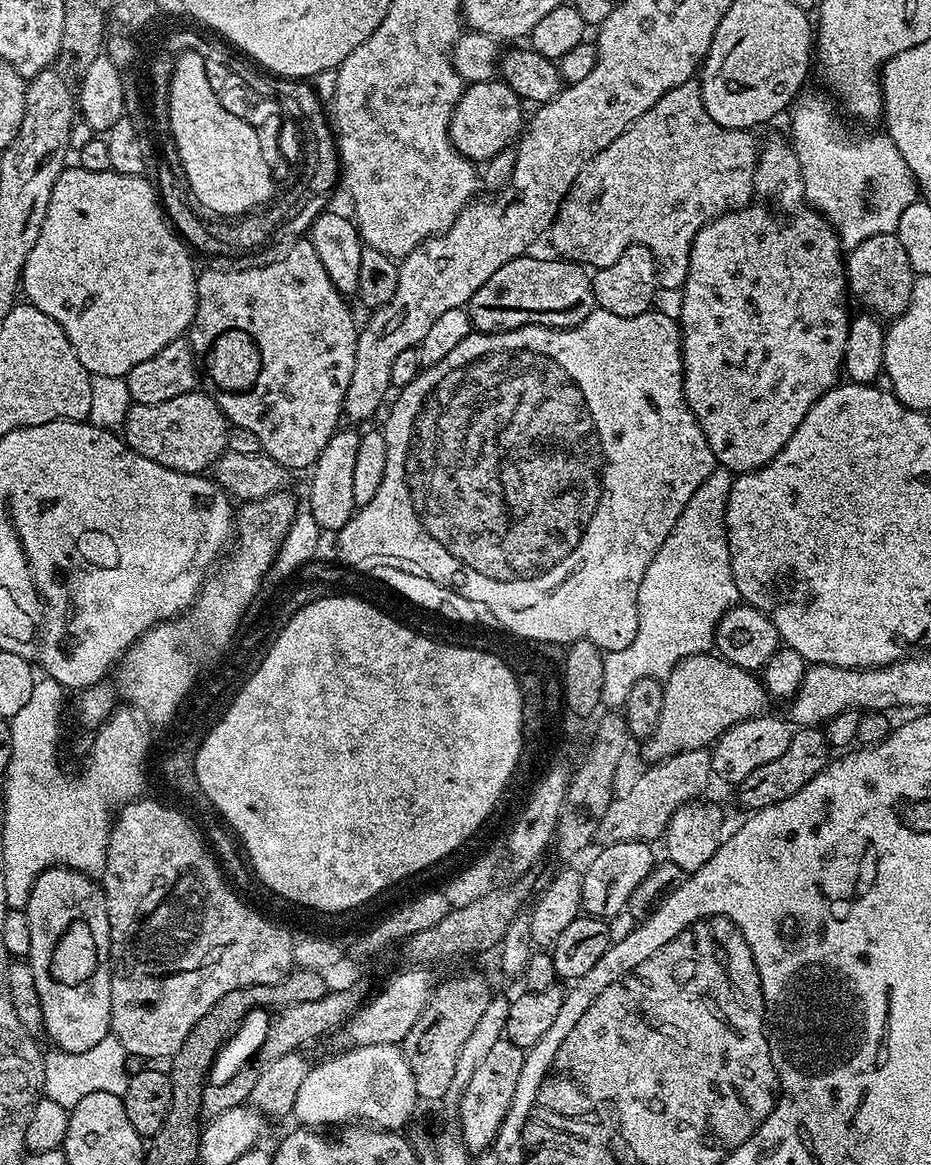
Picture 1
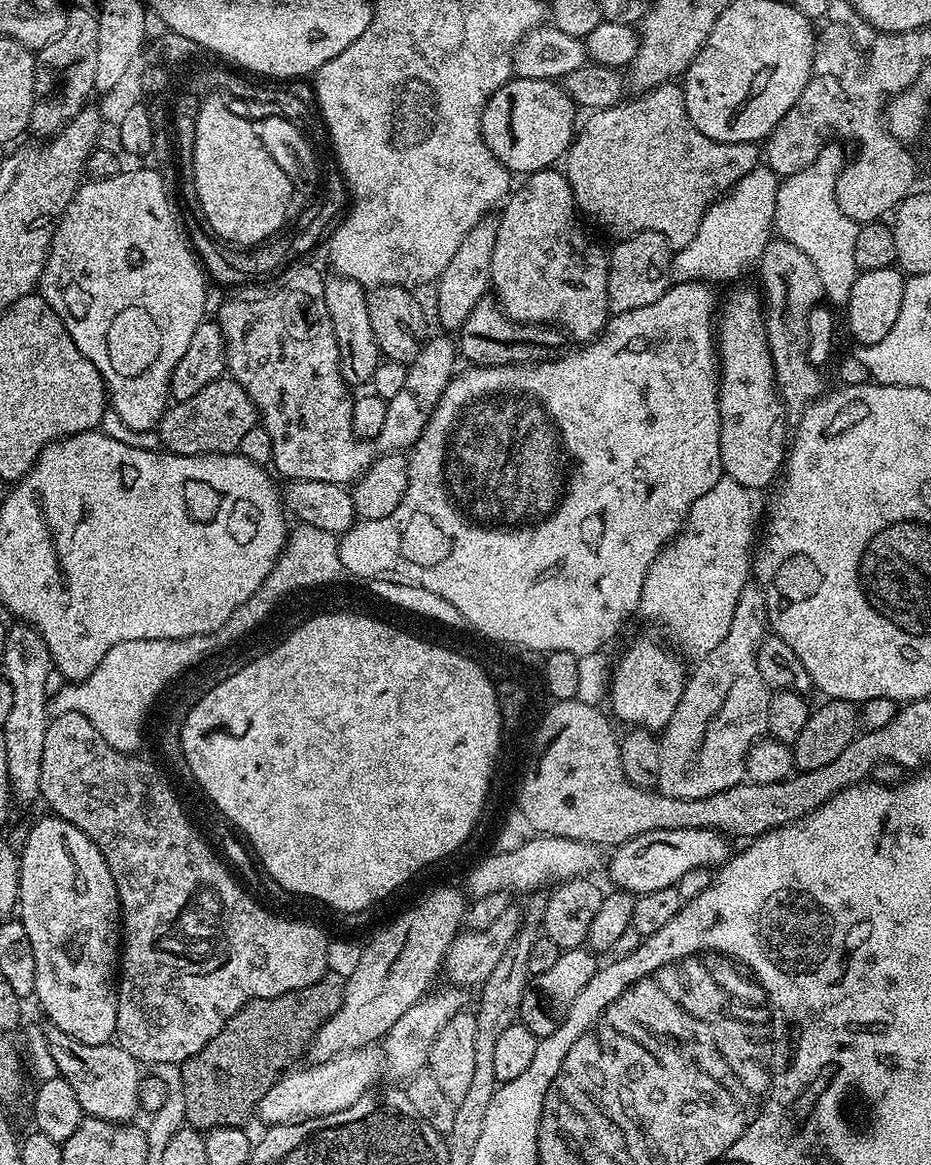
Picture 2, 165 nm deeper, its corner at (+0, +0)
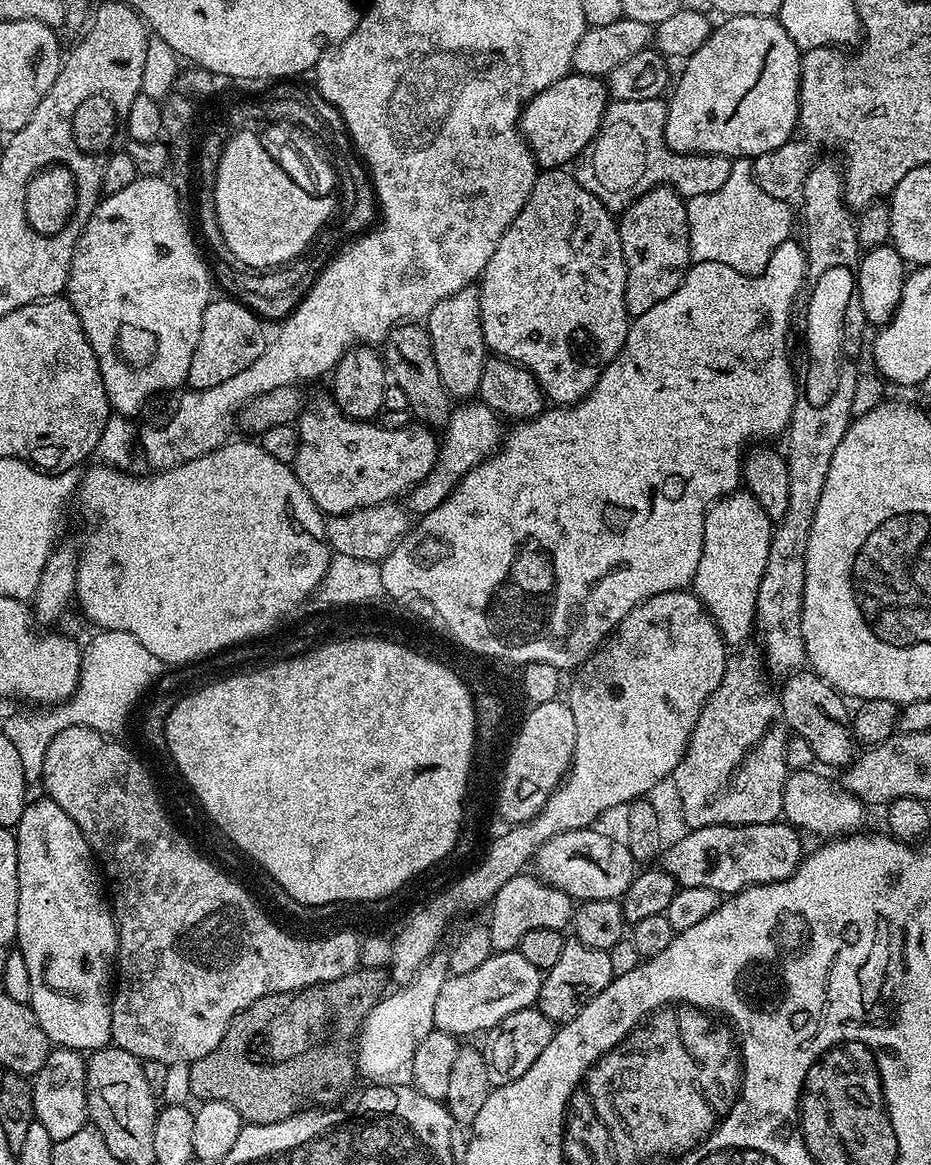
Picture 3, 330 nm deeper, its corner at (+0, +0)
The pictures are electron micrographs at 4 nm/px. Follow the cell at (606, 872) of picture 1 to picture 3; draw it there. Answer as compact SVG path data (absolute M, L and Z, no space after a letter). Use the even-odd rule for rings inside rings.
M787 822L750 826L702 826L688 830L681 841L666 848L662 856L662 867L676 879L677 885L681 888L706 886L721 894L735 894L755 884L773 884L779 880L789 880L802 859L800 836L801 833Z

